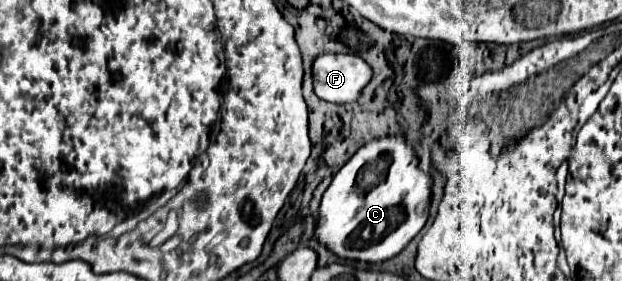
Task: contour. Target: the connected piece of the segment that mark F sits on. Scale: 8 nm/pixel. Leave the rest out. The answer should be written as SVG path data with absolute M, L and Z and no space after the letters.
M323 54L313 60L313 88L325 102L345 104L359 98L373 72L353 54Z

